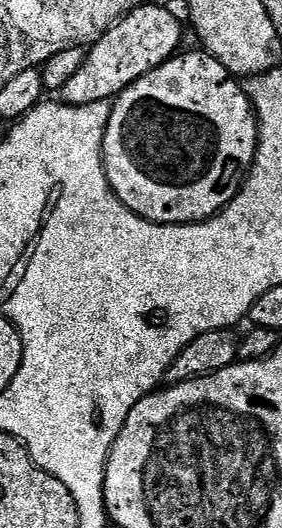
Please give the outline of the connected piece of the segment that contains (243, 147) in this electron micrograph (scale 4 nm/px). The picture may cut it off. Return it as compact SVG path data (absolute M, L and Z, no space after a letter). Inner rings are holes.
M206 51L198 52L180 52L161 67L149 71L149 75L134 81L124 93L114 98L111 118L103 136L103 166L107 172L107 182L111 184L111 190L119 196L122 205L132 209L138 217L144 217L145 220L153 221L156 225L190 225L197 221L206 221L214 217L216 213L222 213L247 180L259 146L259 122L255 120L255 110L246 88L217 58Z

